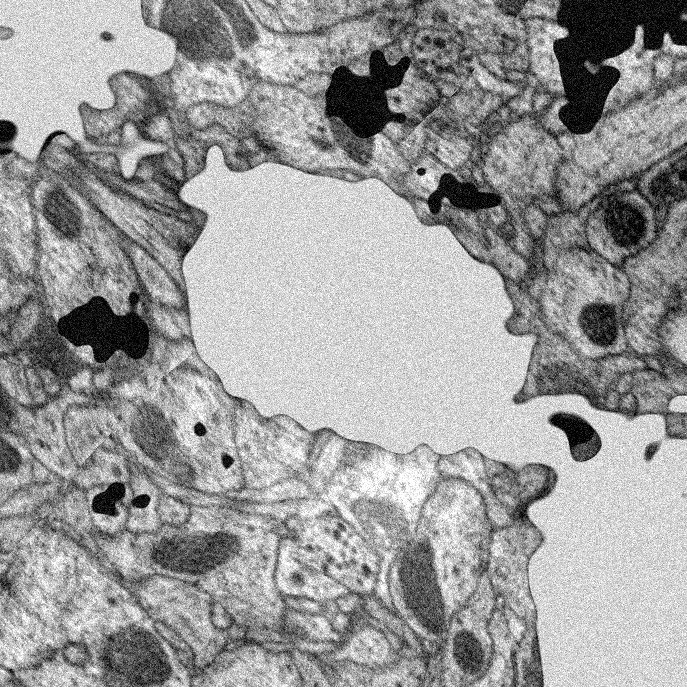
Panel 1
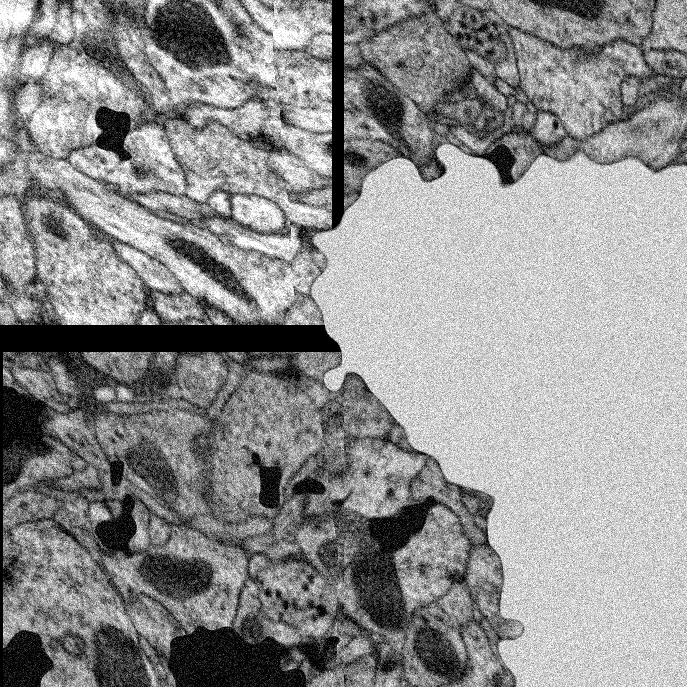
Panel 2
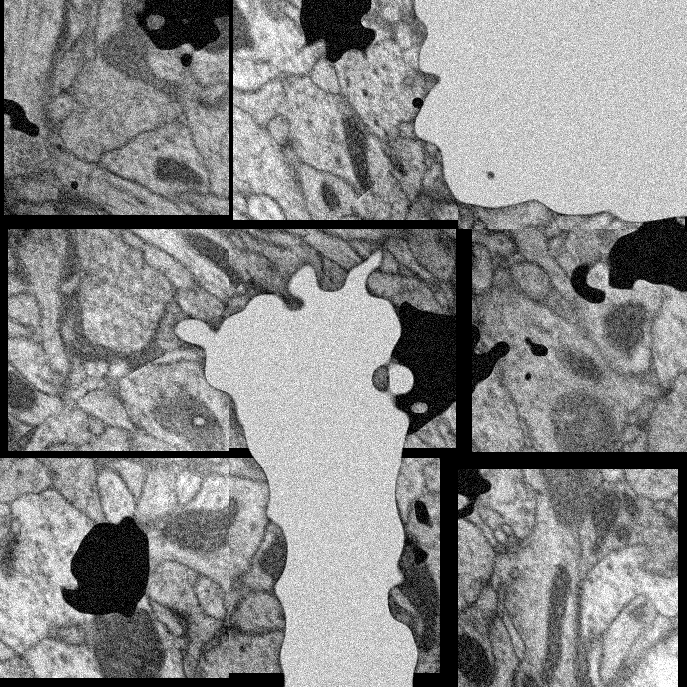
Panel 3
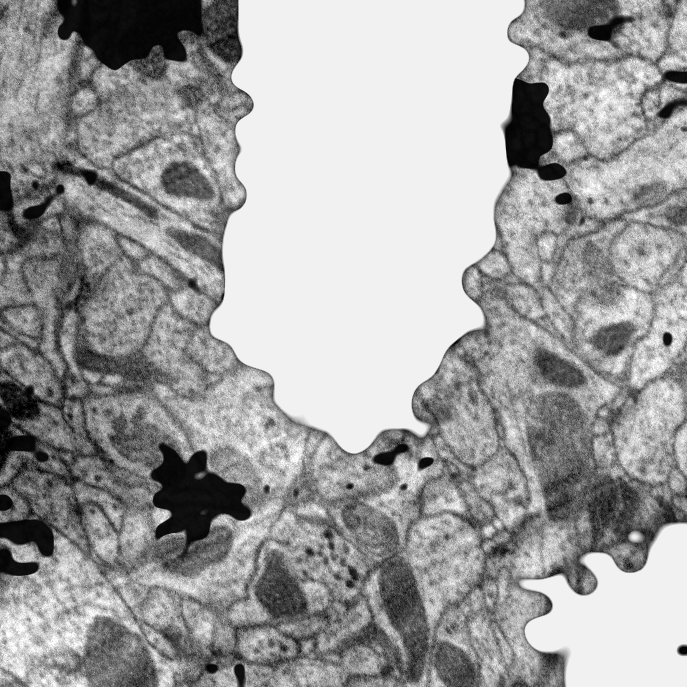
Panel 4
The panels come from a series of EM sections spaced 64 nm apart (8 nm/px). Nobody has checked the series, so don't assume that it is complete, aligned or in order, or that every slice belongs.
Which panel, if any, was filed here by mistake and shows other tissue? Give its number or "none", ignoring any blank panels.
none

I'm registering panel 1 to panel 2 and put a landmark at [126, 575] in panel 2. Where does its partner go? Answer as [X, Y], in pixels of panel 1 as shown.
[141, 566]

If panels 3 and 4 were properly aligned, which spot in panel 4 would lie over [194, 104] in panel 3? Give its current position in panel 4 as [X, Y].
[204, 111]

